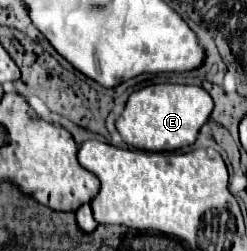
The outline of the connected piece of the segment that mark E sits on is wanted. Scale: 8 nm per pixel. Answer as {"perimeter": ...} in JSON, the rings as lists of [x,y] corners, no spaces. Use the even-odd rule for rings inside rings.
{"perimeter":[[[151,84],[133,92],[115,126],[129,146],[149,152],[173,152],[191,146],[213,110],[211,96],[199,86]]]}

